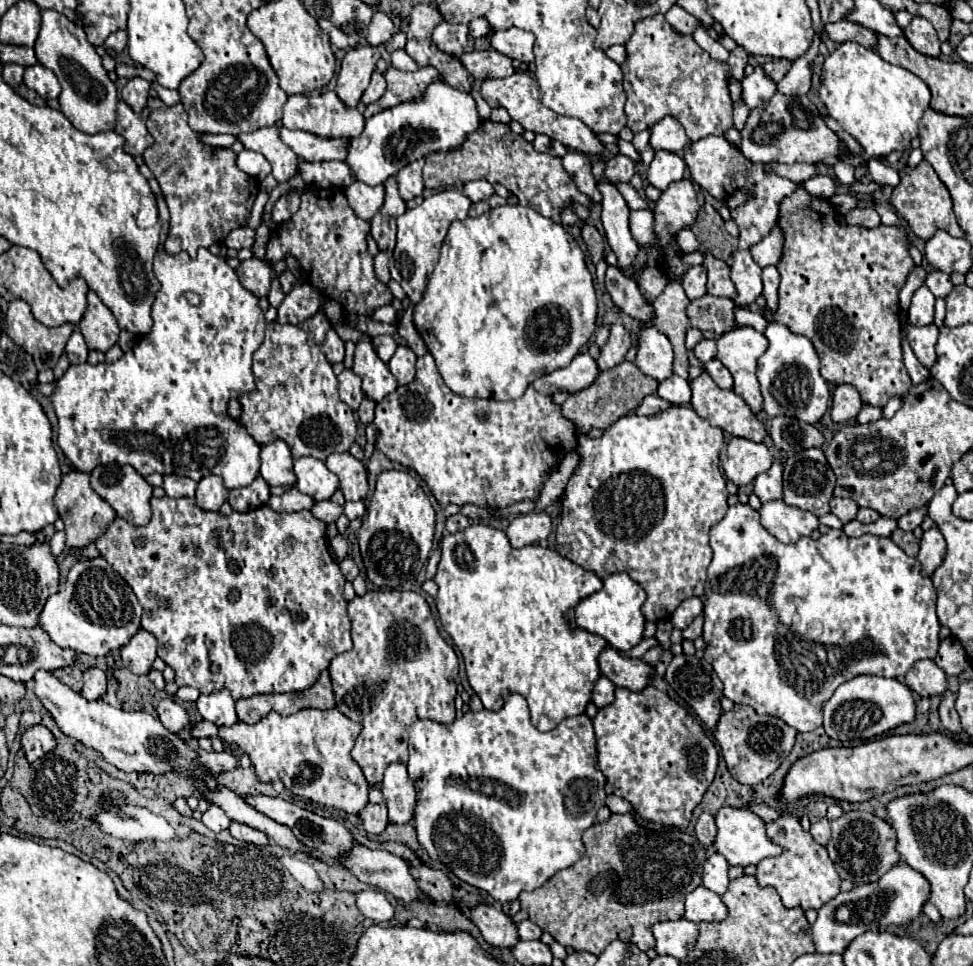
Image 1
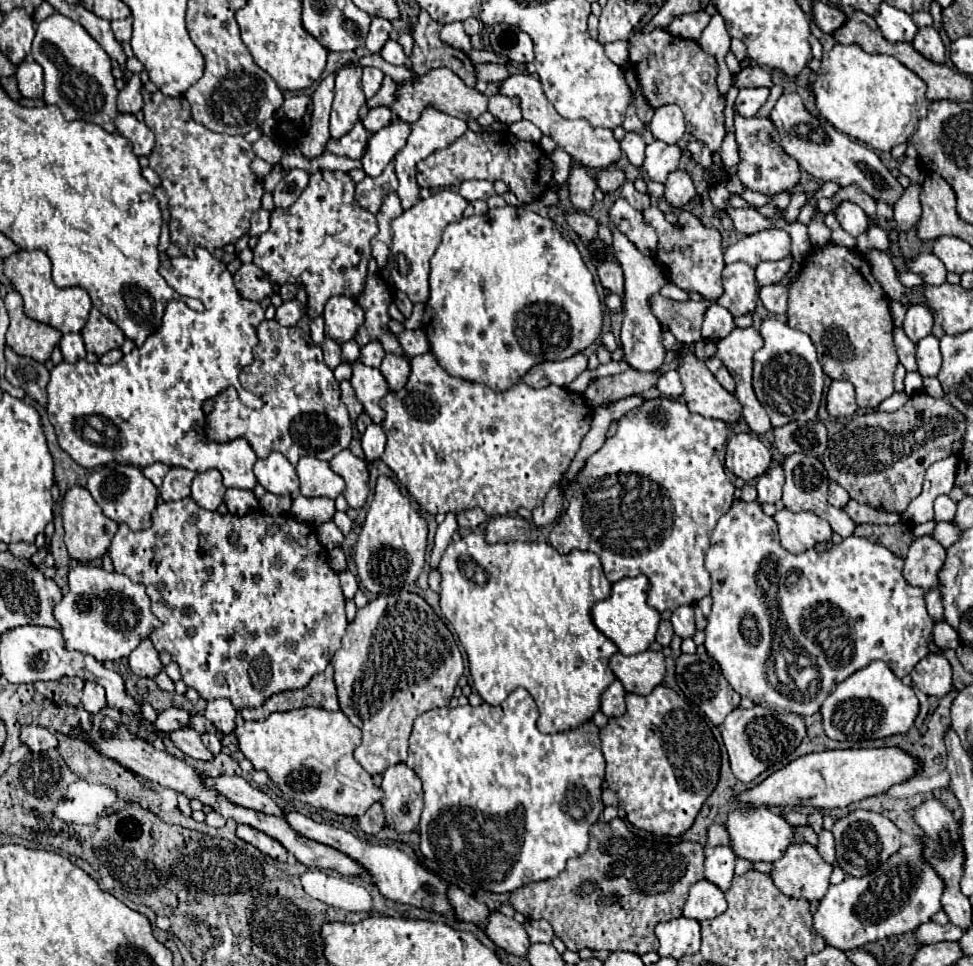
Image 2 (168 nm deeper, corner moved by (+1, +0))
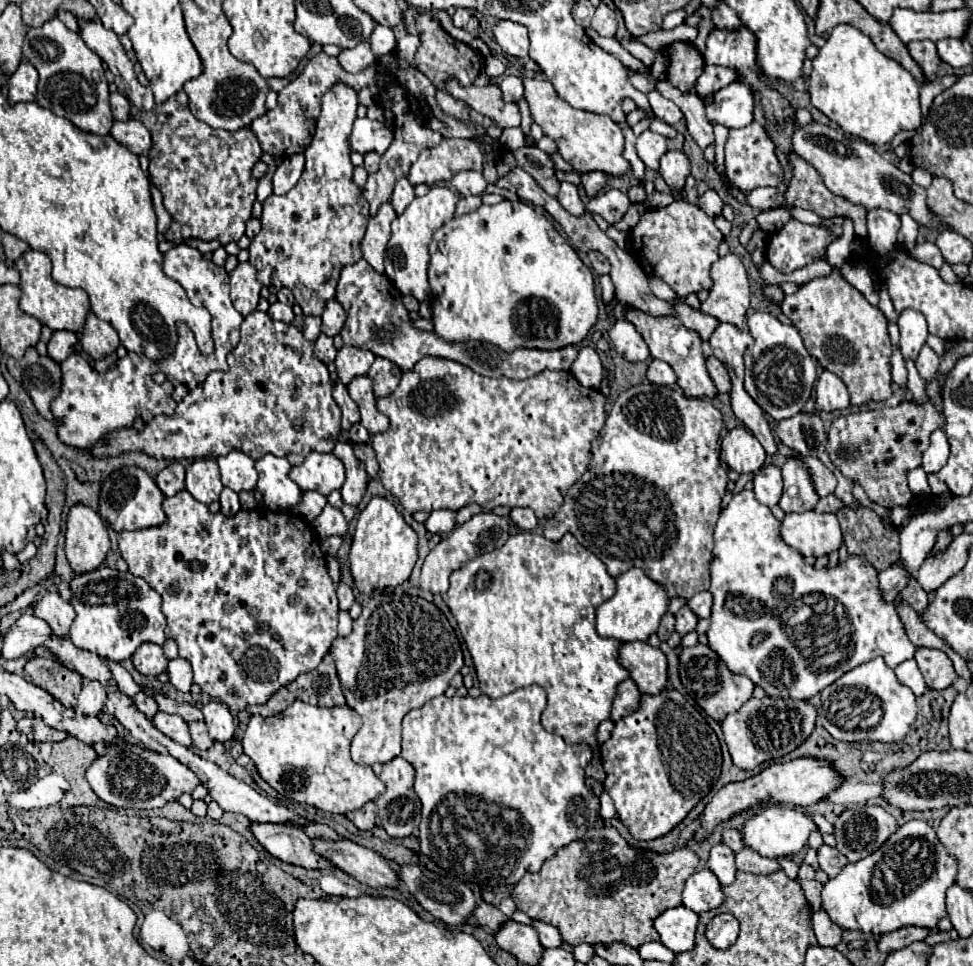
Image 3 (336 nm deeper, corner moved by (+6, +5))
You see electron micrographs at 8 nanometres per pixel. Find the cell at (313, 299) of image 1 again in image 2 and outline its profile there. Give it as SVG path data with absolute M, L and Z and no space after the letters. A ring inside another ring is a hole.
M293 298L293 300L283 302L283 304L277 308L275 320L277 320L281 326L295 326L305 314L307 314L307 306L305 306L303 302L299 302L297 298Z

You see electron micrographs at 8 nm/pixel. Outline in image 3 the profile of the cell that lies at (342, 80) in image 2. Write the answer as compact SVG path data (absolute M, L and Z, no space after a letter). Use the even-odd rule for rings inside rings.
M334 85L322 97L322 113L316 135L306 147L306 165L300 181L286 195L270 195L262 207L262 229L250 243L250 263L262 285L288 287L304 315L322 315L324 305L334 299L336 283L344 265L362 257L360 241L368 225L368 203L352 181L350 131L356 119L358 97L346 85Z

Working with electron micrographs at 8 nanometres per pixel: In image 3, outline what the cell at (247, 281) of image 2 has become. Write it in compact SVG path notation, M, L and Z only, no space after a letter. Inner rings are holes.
M240 263L232 273L230 273L230 299L244 317L252 313L258 305L260 299L260 289L262 283L256 279L256 269L250 263Z

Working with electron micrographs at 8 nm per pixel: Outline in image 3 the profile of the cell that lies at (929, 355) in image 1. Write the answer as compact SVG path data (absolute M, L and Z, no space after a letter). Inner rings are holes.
M924 345L916 359L916 369L918 369L920 377L924 381L932 381L934 375L938 373L938 367L940 367L940 357L928 345Z

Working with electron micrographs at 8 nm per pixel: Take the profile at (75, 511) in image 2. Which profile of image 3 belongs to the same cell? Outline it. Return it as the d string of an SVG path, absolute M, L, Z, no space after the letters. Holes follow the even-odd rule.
M78 503L66 521L66 557L74 573L100 569L110 551L110 537L104 519L90 507Z

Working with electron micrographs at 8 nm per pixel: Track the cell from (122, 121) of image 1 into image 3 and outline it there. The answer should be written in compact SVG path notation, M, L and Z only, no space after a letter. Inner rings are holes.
M128 119L128 121L114 121L114 127L110 131L110 135L122 143L124 147L128 147L134 155L148 155L150 151L150 131L136 119Z

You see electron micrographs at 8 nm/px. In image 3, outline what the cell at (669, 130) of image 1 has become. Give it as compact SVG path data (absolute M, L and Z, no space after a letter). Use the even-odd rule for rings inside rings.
M650 91L650 93L648 93L648 101L650 101L650 107L652 107L654 115L656 115L658 119L666 121L668 125L676 125L676 123L684 117L682 111L680 111L680 107L678 107L674 101L662 97L658 91Z

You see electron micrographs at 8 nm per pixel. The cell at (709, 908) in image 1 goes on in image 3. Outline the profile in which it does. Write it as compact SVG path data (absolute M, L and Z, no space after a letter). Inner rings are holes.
M700 869L686 879L684 887L684 907L694 913L710 911L724 903L724 893L718 877L710 869Z

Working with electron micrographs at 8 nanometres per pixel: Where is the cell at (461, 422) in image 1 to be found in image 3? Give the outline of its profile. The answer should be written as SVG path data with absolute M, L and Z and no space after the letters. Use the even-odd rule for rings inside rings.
M424 357L414 371L402 375L394 393L378 399L378 411L390 419L388 431L372 437L372 449L380 465L378 477L408 513L420 509L428 513L436 509L458 511L476 503L484 511L498 505L530 507L538 519L548 519L560 509L570 485L588 469L590 443L606 421L604 407L606 397L596 389L582 387L570 371L546 369L524 381L490 379L456 361ZM440 387L448 391L442 399L438 399Z

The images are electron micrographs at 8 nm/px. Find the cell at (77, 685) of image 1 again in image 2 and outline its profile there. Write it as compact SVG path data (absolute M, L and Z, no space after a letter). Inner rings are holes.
M61 678L51 682L35 682L35 690L51 702L77 706L81 700L83 684L83 678Z

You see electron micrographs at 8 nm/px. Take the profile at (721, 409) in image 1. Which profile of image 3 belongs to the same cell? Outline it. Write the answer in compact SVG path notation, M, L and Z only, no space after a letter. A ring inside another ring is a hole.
M616 299L606 303L606 313L614 319L626 319L636 327L636 331L646 341L650 355L654 359L666 361L674 369L674 373L678 377L678 385L684 389L684 395L688 395L688 397L714 397L716 395L716 387L704 365L706 359L704 359L702 347L700 347L702 339L696 331L686 329L676 317L650 317L638 309L630 309L626 303L616 301Z

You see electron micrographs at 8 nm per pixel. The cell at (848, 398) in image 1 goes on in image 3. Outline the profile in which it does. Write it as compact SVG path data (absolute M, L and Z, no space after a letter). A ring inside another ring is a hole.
M822 371L816 381L816 409L834 411L846 409L850 405L850 395L842 379L830 371Z

